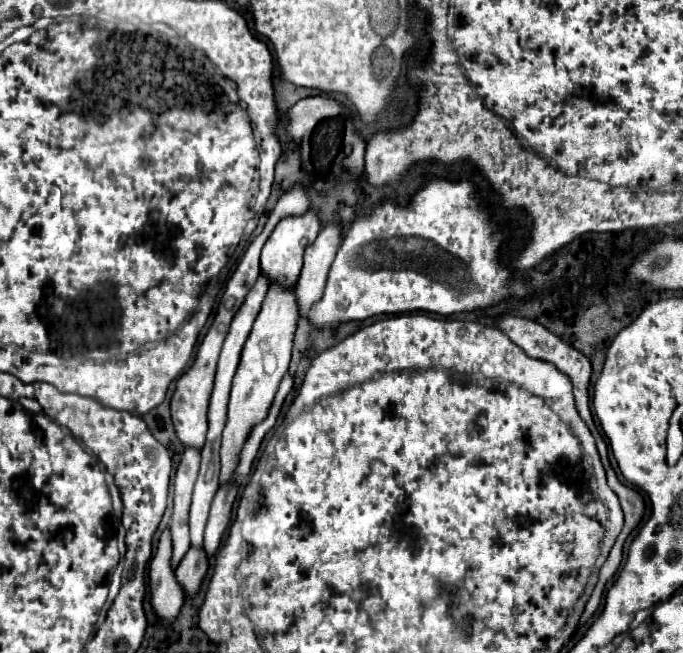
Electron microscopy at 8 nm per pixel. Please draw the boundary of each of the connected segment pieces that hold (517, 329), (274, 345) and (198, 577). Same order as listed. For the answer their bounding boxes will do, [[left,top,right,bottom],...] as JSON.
[[495,314,595,426],[219,286,299,486],[175,548,209,600]]

